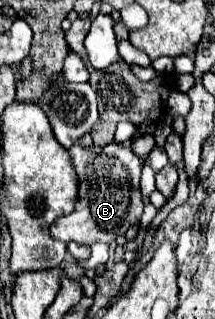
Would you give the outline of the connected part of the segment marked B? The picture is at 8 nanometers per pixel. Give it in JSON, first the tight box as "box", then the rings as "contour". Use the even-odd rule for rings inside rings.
{"box":[51,143,143,245],"contour":[[[117,143],[103,147],[101,155],[93,155],[91,149],[81,145],[73,145],[69,153],[79,175],[79,199],[73,213],[57,217],[51,223],[51,237],[63,243],[75,241],[79,245],[93,245],[99,241],[113,243],[143,215],[143,199],[139,191],[141,161],[129,147]]]}

